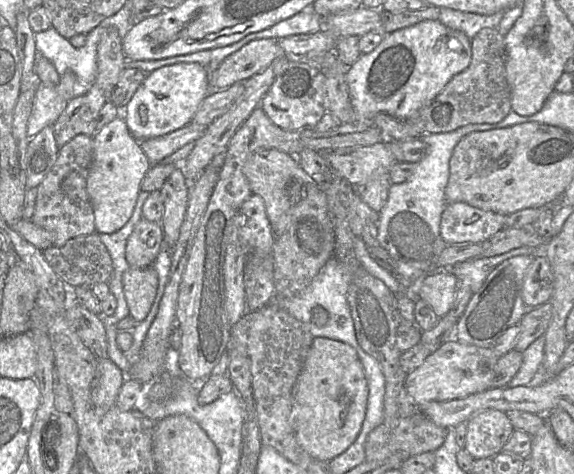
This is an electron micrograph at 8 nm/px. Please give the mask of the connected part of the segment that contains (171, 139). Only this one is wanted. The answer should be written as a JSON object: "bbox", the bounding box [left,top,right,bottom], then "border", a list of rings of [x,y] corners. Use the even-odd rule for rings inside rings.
{"bbox":[138,121,207,166],"border":[[[191,121],[186,126],[171,133],[154,138],[138,140],[138,142],[151,166],[154,166],[184,145],[200,139],[207,128],[206,126]]]}

